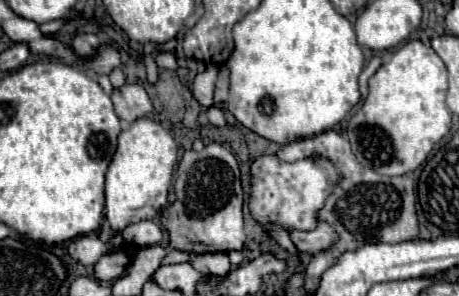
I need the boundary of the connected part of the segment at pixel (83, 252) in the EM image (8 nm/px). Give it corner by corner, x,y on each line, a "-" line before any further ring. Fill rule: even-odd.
81,235
69,243
67,251
77,263
93,265
99,261
101,255
107,253
107,245
95,235

